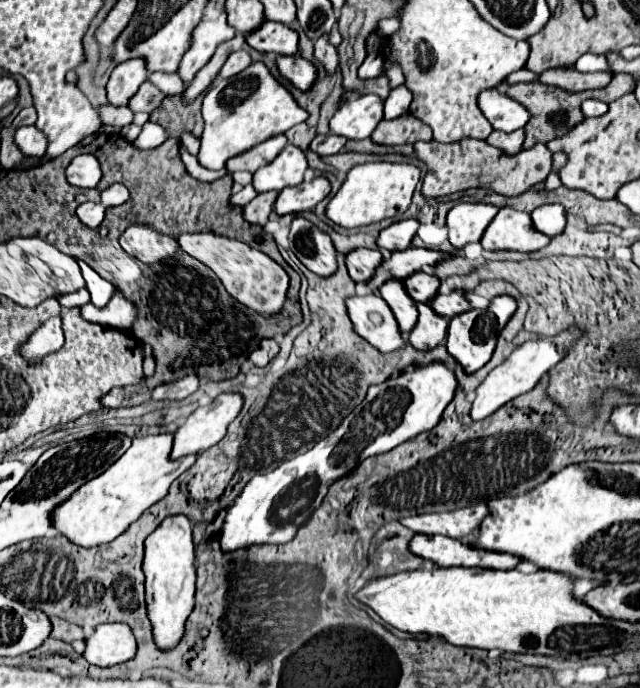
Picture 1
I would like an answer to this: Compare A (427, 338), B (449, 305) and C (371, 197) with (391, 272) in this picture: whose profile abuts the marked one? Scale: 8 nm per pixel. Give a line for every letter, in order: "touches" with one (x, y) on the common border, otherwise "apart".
A: apart
B: apart
C: apart

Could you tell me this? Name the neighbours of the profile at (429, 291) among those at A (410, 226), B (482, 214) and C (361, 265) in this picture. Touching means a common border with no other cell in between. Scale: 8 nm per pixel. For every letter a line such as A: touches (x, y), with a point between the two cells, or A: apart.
A: apart
B: apart
C: apart

